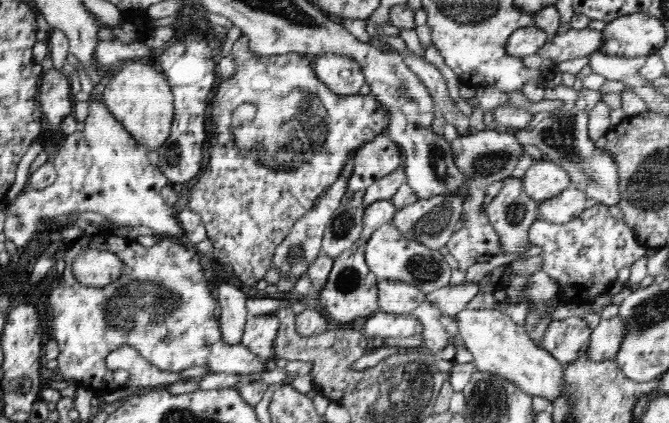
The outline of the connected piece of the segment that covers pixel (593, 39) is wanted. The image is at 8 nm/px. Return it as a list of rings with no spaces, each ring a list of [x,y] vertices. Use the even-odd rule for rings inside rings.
[[[570,29],[566,33],[550,37],[537,53],[544,59],[555,60],[556,64],[572,58],[582,58],[593,52],[600,51],[604,44],[601,32],[598,30]]]

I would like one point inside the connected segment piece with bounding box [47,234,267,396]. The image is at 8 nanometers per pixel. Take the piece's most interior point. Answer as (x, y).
(161, 305)

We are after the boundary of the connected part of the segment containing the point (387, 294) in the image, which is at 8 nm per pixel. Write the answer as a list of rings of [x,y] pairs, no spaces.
[[[377,280],[378,306],[380,312],[388,314],[408,314],[418,304],[426,301],[426,293],[419,288],[396,280]]]

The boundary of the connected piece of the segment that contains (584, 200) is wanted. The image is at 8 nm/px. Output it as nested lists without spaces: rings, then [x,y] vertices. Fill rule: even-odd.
[[[569,186],[566,190],[562,190],[558,196],[539,203],[538,218],[558,225],[566,224],[580,216],[590,204],[590,198],[584,191]]]

